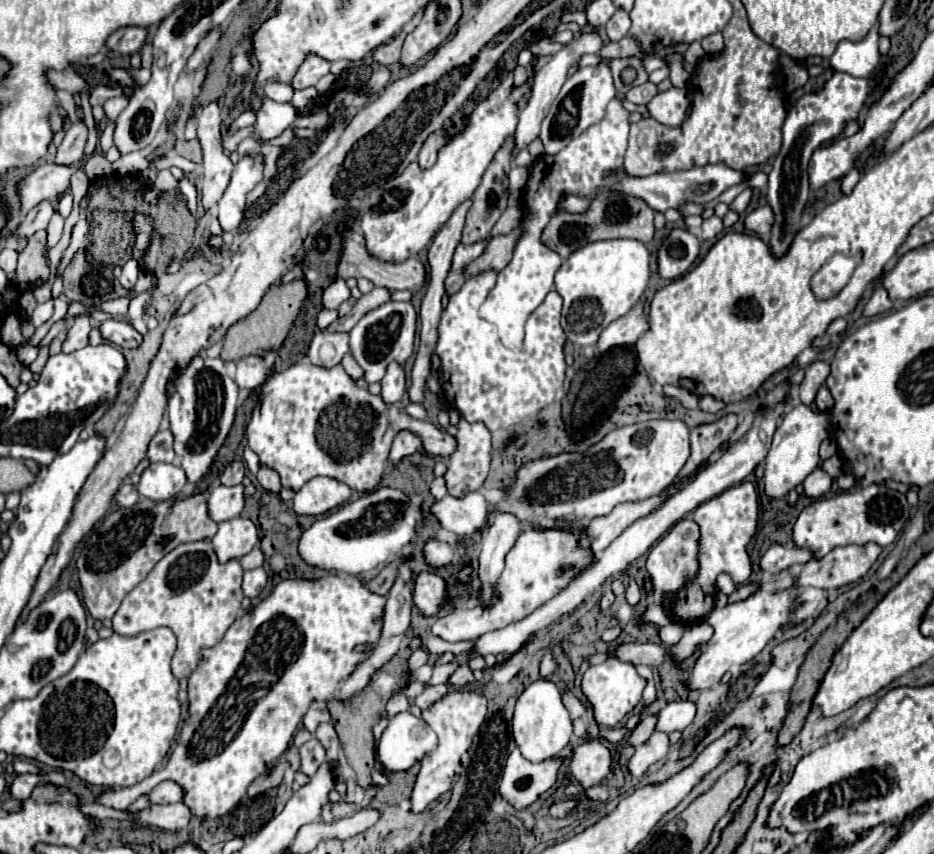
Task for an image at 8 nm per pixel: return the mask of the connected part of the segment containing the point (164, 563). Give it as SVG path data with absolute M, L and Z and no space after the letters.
M207 540L179 544L175 550L165 554L151 574L123 598L113 616L113 630L121 636L135 636L159 626L171 628L177 638L173 674L177 678L189 678L203 660L201 652L221 642L227 628L235 622L237 614L241 614L241 578L243 568L239 560L219 564L213 546Z

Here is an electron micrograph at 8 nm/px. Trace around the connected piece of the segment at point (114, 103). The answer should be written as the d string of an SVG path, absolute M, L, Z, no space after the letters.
M119 96L119 98L109 98L104 103L103 109L108 120L115 122L115 118L119 116L119 112L127 106L127 96Z

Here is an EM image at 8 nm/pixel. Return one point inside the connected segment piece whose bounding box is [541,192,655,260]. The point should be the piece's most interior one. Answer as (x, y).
(612, 214)

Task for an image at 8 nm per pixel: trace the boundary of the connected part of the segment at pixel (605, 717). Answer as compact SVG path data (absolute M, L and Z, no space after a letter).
M607 658L605 662L597 664L597 666L589 666L583 674L581 680L581 690L585 694L585 698L591 702L593 706L593 718L599 726L617 726L625 714L629 714L639 702L641 702L641 694L647 682L644 681L633 664L621 662L617 658Z

